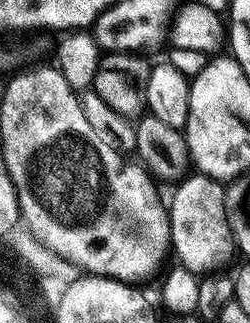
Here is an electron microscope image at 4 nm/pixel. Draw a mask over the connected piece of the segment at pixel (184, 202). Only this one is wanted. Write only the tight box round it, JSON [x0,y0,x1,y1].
[169,173,233,276]

